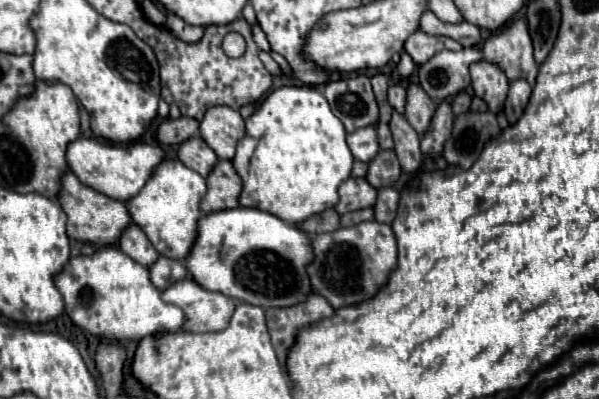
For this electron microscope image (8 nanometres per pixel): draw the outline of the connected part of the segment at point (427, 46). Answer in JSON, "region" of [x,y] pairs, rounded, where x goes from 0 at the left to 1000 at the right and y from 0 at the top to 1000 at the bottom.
{"region":[[[694,78],[678,103],[674,123],[681,128],[681,138],[688,143],[688,153],[694,163],[705,163],[705,158],[711,158],[711,148],[718,148],[721,138],[728,138],[731,128],[741,128],[741,123],[768,128],[771,118],[758,98],[751,98],[751,93],[721,93],[721,88],[711,88],[705,78]]]}

